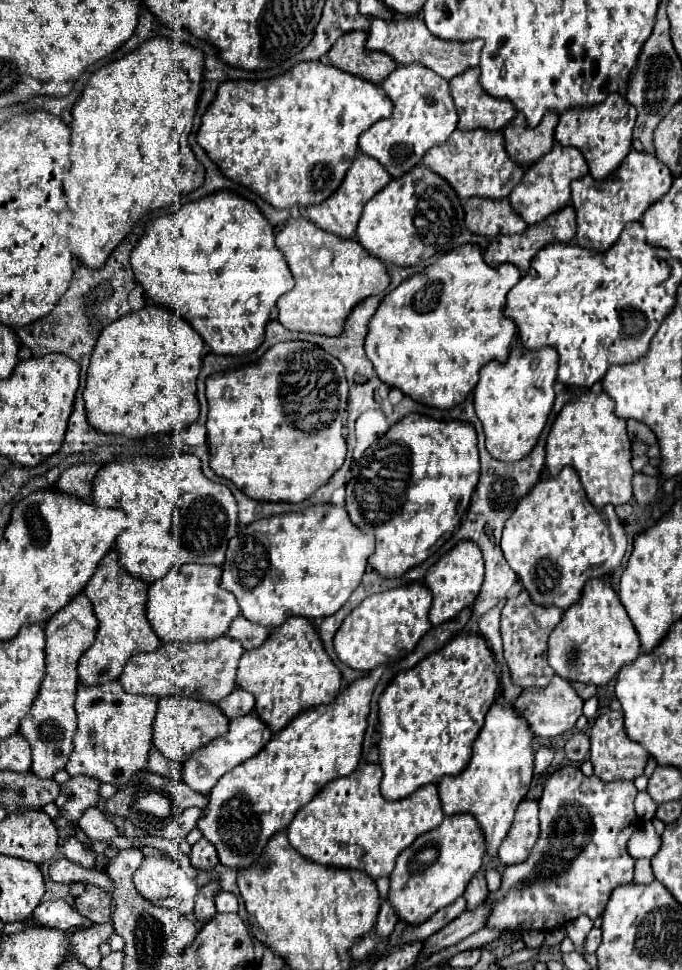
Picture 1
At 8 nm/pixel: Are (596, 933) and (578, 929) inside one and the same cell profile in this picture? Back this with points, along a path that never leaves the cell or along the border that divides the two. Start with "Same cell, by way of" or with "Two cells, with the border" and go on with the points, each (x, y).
Two cells, with the border (585, 951), (584, 940), (585, 937), (588, 935), (588, 932), (593, 927)

